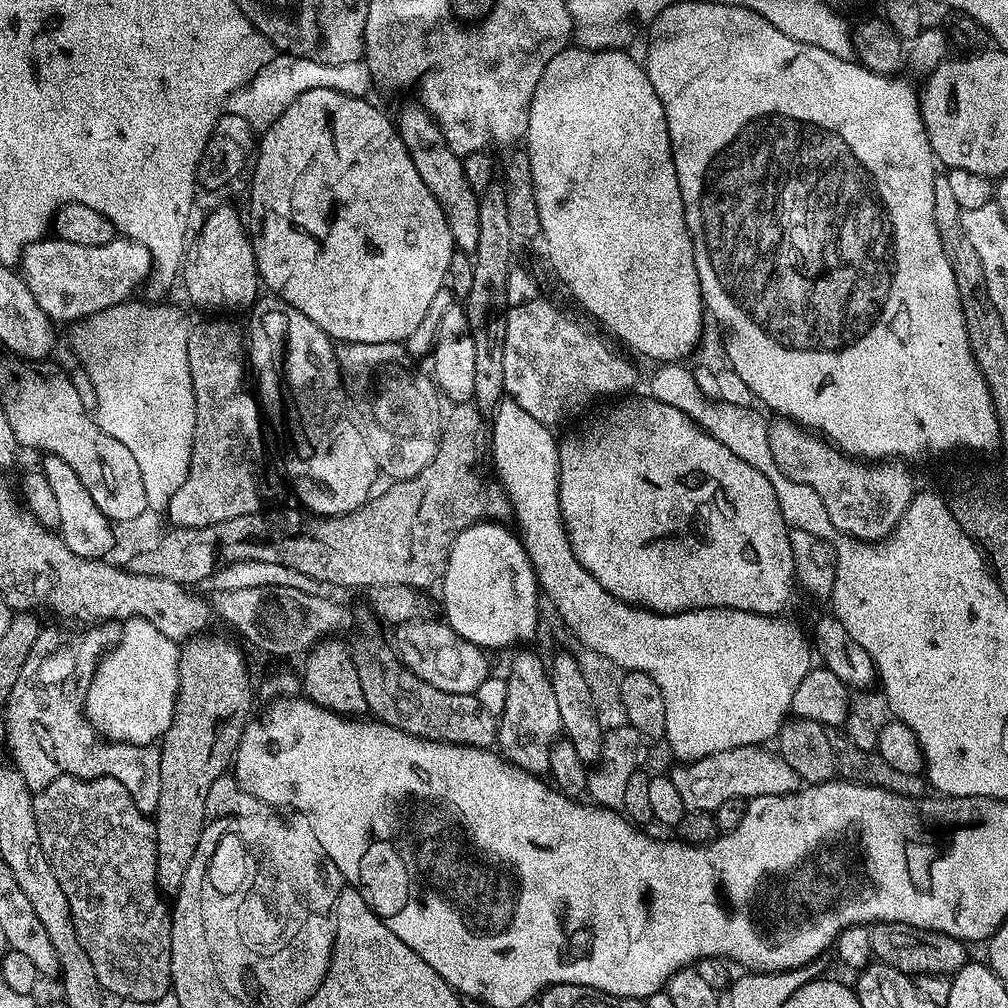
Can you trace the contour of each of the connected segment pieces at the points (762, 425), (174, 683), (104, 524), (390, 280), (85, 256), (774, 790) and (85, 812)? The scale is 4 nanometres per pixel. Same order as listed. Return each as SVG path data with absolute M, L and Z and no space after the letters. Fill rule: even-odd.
M664 362L660 368L648 380L648 388L651 399L662 402L666 406L674 406L674 410L682 410L704 431L712 435L730 454L742 458L749 466L754 466L774 486L774 494L778 498L778 510L782 518L787 522L789 529L797 528L806 530L807 533L822 539L831 548L860 548L865 541L856 540L853 536L846 536L836 529L826 514L826 506L822 506L822 498L818 498L817 492L810 490L810 486L802 486L802 482L794 482L778 470L774 458L770 454L770 438L768 437L768 423L765 417L760 417L755 412L755 407L734 406L721 402L713 402L701 392L700 388L690 379L690 372L684 369L680 362Z
M146 618L123 621L119 642L100 657L90 690L84 695L84 716L103 739L155 745L170 730L178 694L180 649L177 641L166 638Z
M46 454L41 460L40 471L46 476L48 485L51 487L57 507L59 507L60 524L58 534L63 538L66 546L78 554L78 558L87 560L104 560L112 552L113 525L105 518L105 515L94 505L89 491L82 486L81 479L74 474L74 470L56 455Z
M315 88L314 90L306 90L306 94L298 94L292 97L290 106L286 106L284 113L273 122L273 124L263 129L262 135L258 140L258 147L254 153L254 167L252 172L252 201L249 202L248 208L252 211L252 224L250 220L250 239L252 249L254 250L254 258L256 259L256 273L259 274L263 287L267 289L273 296L279 296L285 300L290 306L294 306L294 310L298 310L302 314L306 314L306 318L310 318L310 322L314 322L314 326L318 326L333 341L349 344L350 342L386 342L387 344L398 344L406 342L410 338L410 334L414 334L414 330L418 330L418 325L422 323L422 318L426 318L426 310L430 306L430 302L434 302L434 294L438 294L438 290L445 287L448 279L448 267L454 262L452 256L452 244L454 245L454 237L450 234L450 226L446 222L446 214L442 210L442 206L434 194L430 194L430 190L426 190L426 182L422 182L422 178L418 174L418 170L412 161L412 154L408 152L408 148L402 142L400 133L394 123L393 117L387 116L380 108L375 108L364 96L349 96L347 92L339 92L338 90L326 90L325 88Z
M45 238L24 247L18 275L49 321L79 322L85 316L125 303L135 293L132 291L152 276L152 255L146 246L127 238L113 238L102 246L77 246L59 238Z
M742 746L734 750L722 750L718 754L710 754L701 760L681 763L680 768L671 769L670 775L678 794L682 794L682 802L685 809L690 812L715 813L722 802L730 798L751 798L753 796L785 796L791 792L798 792L802 787L802 781L790 766L775 751L767 752L764 746Z
M59 776L50 786L32 797L38 838L54 874L60 879L62 894L70 902L70 914L78 942L98 974L105 993L120 996L121 1001L154 1002L172 987L170 938L172 913L165 897L156 887L156 826L134 806L130 794L109 776L79 780L77 776Z

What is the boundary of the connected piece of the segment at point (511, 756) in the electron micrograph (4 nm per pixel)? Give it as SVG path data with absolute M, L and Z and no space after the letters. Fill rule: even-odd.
M520 650L512 660L512 673L508 676L504 709L498 712L496 744L498 751L509 764L527 772L544 774L550 766L550 750L561 735L557 699L549 669L532 652Z

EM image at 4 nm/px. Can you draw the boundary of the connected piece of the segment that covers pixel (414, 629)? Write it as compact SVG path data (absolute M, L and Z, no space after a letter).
M413 620L395 627L392 644L397 656L412 673L430 686L450 694L475 695L490 672L489 655L485 649L467 642L447 623L426 621Z

